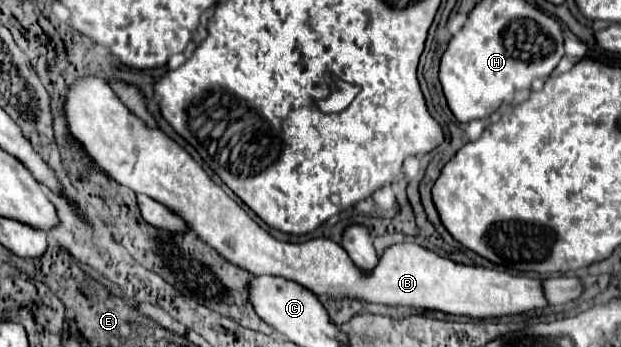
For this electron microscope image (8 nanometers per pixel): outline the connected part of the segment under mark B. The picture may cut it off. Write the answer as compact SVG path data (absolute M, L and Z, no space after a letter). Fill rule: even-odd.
M83 75L69 85L63 101L63 115L71 135L87 147L97 163L101 163L117 183L127 185L135 193L153 197L179 213L205 243L253 275L273 275L297 281L317 297L327 295L331 299L347 297L367 303L411 305L453 315L469 315L475 319L527 313L531 309L547 307L541 279L455 263L415 243L389 247L379 259L375 271L363 277L343 247L331 239L311 239L297 245L277 241L231 197L227 197L183 147L163 131L149 129L139 117L123 107L117 95L99 77Z

